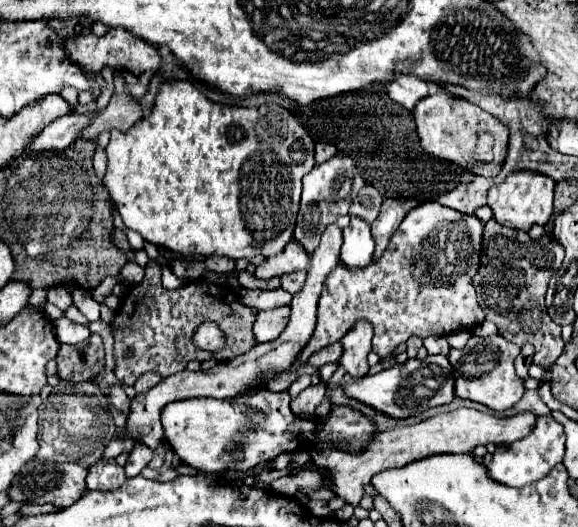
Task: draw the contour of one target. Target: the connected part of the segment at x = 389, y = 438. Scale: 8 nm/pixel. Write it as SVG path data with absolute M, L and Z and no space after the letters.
M459 408L449 414L437 414L413 426L401 426L387 432L379 432L375 440L359 456L351 456L339 448L329 448L327 444L317 444L317 448L313 450L313 464L329 472L333 492L356 507L363 498L364 485L369 484L373 474L381 470L401 468L413 460L433 456L433 454L467 454L479 444L483 446L487 446L489 442L511 444L513 440L519 440L525 434L529 434L535 422L537 422L537 416L533 412L521 412L511 418L497 418L491 414L483 414L479 410Z

